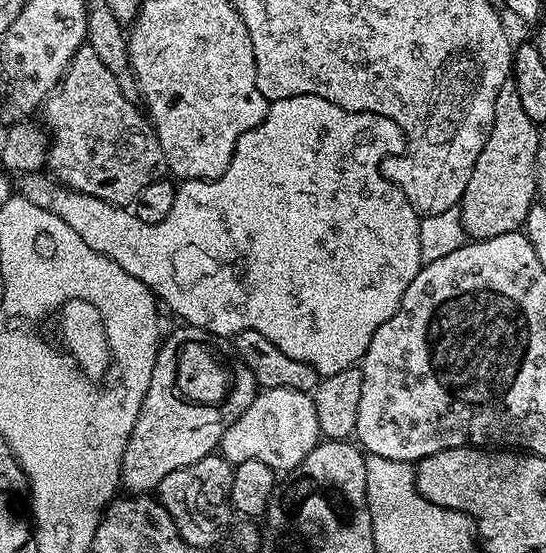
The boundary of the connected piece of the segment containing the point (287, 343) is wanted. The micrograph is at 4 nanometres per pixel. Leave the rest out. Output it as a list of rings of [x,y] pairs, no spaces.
[[[295,96],[269,103],[266,118],[254,130],[242,134],[230,166],[220,177],[216,180],[183,181],[176,190],[174,210],[170,210],[170,214],[166,214],[166,218],[162,218],[162,222],[157,224],[142,222],[127,207],[107,204],[105,200],[66,188],[51,175],[41,174],[39,171],[29,172],[23,177],[22,194],[27,200],[34,202],[34,206],[42,206],[42,210],[50,210],[55,216],[62,218],[66,226],[73,228],[82,242],[90,246],[90,250],[100,256],[110,257],[118,266],[122,266],[122,270],[126,270],[126,274],[138,278],[151,288],[163,303],[165,300],[184,319],[181,321],[211,332],[217,338],[232,338],[242,330],[258,330],[258,334],[266,334],[266,338],[270,338],[270,342],[274,342],[278,350],[282,350],[282,354],[290,354],[290,358],[306,362],[316,371],[317,377],[323,378],[363,361],[378,326],[382,326],[382,322],[389,320],[398,310],[406,294],[406,286],[410,286],[410,282],[414,282],[414,278],[420,273],[422,261],[418,230],[421,217],[412,209],[397,184],[392,184],[382,171],[385,160],[405,155],[405,152],[404,131],[390,118],[373,112],[351,112],[334,102],[326,102],[326,98]]]

